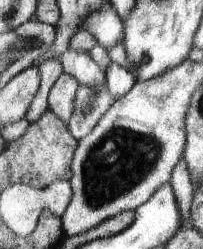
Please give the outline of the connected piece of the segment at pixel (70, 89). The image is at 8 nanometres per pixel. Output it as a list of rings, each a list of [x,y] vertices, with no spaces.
[[[63,72],[51,86],[48,95],[48,108],[67,124],[73,113],[73,100],[78,85],[73,76]]]

